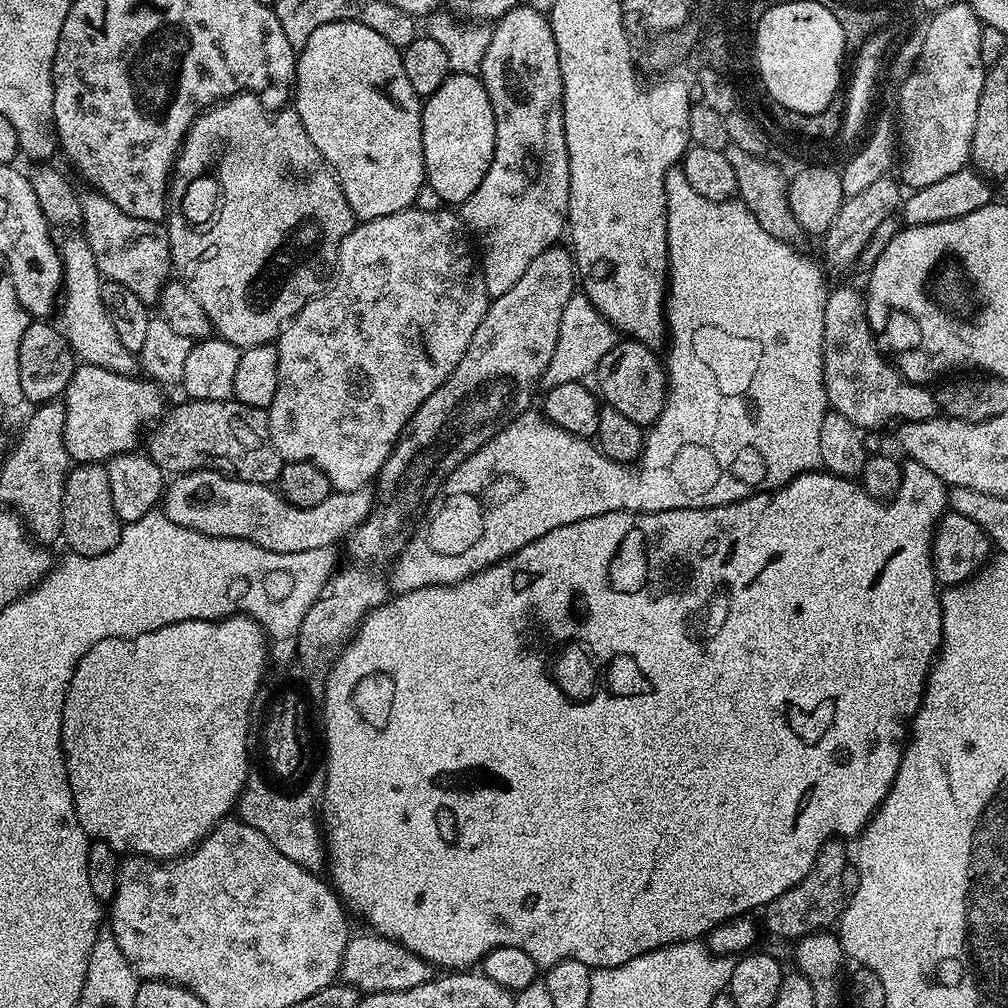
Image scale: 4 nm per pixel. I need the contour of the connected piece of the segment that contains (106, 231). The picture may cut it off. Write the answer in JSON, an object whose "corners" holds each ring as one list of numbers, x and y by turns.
{"corners":[[87,191,79,193,82,210,80,224,101,277,112,280,118,286,126,286,126,290,130,290,130,294,137,296,142,303,155,305,174,272,167,227,154,220,134,218,101,192]]}

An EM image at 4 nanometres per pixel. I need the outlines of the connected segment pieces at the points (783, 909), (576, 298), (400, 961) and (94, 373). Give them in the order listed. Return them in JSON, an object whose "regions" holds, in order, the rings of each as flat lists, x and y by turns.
{"regions":[[[836,838,827,840,814,866,810,866,810,874,806,874,806,878,802,878,798,886,786,890,786,894,764,905,762,909,764,924,774,935,795,942,804,936,812,936,818,931,831,929,839,921,846,907,844,871,848,868,848,852,840,844,843,843]],[[573,294,570,302,566,302,566,310,562,310,562,322,558,330,558,346,554,346,554,358,550,358,550,366,546,366,542,377,545,389,562,386,562,382,583,381,596,371,598,362,606,358,606,354,618,342,618,333,612,324,583,294]],[[367,934,353,935,342,954,339,979,355,988,360,994,369,992,393,992,394,990,410,990,410,986,422,986,422,982,433,979,434,968,418,954,406,950,401,944,395,944,384,936]],[[81,363,76,367,64,391,62,403,66,410,66,430,64,431,66,450,77,465,99,464,107,462,112,456,133,451,139,445,136,443,139,440,141,443,142,440,140,428,147,429,163,417,166,405,164,405,164,396,160,393,163,392,161,385,147,378,136,379,135,375,127,376,114,374,114,370,102,370,102,366]]]}

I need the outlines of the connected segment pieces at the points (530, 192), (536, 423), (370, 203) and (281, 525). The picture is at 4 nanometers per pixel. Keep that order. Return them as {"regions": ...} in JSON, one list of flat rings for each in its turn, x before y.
{"regions":[[[527,6,511,8,505,16,501,16,499,20,495,21,491,34,492,37,486,46,486,54,480,63,478,75,484,82,484,88,487,90,492,108,496,112,496,145,494,146,494,154,490,162,490,170,486,170,486,178,482,178,482,186,478,186,478,190,474,190,474,194,470,194,470,198,459,205,458,215,465,229,471,233,475,243,478,245,478,252,482,257,482,271,486,282,486,290,489,297,495,298,506,294,506,290,510,290,510,286,514,286,514,282,518,282,518,278,522,278,522,274,526,274,526,269,530,267,530,262,534,262,534,258,538,258,538,254,542,254,547,248,553,247,559,241,556,239,560,235,565,235,568,218,568,199,570,198,570,158,566,150,566,134,564,133,562,70,558,66,558,46,554,42,554,34,552,33,549,17,545,13,543,16,542,13,535,12,534,9,527,8]],[[683,167,670,169,664,179,664,185,668,203,666,336,670,341,667,345,668,360,666,356,666,399,662,414,656,419,651,431,645,435,640,459,631,466,619,464,605,456,591,439,562,430,558,425,544,419,539,411,521,412,496,437,486,442,486,446,470,454,470,458,462,461,448,475,444,488,448,491,452,488,452,492,445,491,436,497,430,508,432,517,409,535,407,544,401,548,399,556,387,573,388,587,393,593,418,590,425,588,427,584,456,584,488,565,495,564,497,560,504,559,509,552,522,550,522,546,542,538,542,534,550,534,550,530,558,530,558,526,566,526,570,522,594,518,607,512,665,512,679,508,717,508,754,496,761,490,781,488,795,476,801,476,803,472,817,471,821,467,822,449,818,447,818,434,822,430,822,418,830,408,824,389,824,307,830,291,829,285,824,285,825,269,820,269,802,253,795,252,797,249,793,245,766,234,766,230,758,226,754,214,750,214,750,210,745,204,741,204,739,199,710,202,710,198,702,198,702,194,697,194,690,182,686,182]],[[343,20,318,26,296,57,295,88,294,110,298,118,302,118,310,142,318,146,324,161,335,172,357,221,382,218,415,205,417,194,426,184,420,117,422,100,414,86,410,86,410,78,406,78,401,49,386,42,386,38,370,30,370,26,358,22]],[[203,468,197,472,185,472,177,475,176,480,167,485,162,497,162,511,178,526,189,528,195,532,201,532,207,536,221,536,222,538,234,538,245,540,254,546,262,546,271,552,282,554,298,554,302,550,322,550,339,545,352,532,360,527,372,513,374,492,371,487,338,492,333,490,318,506,299,508,280,495,275,487,258,482,246,482,233,476,224,476,221,472,212,472,209,468]]]}

